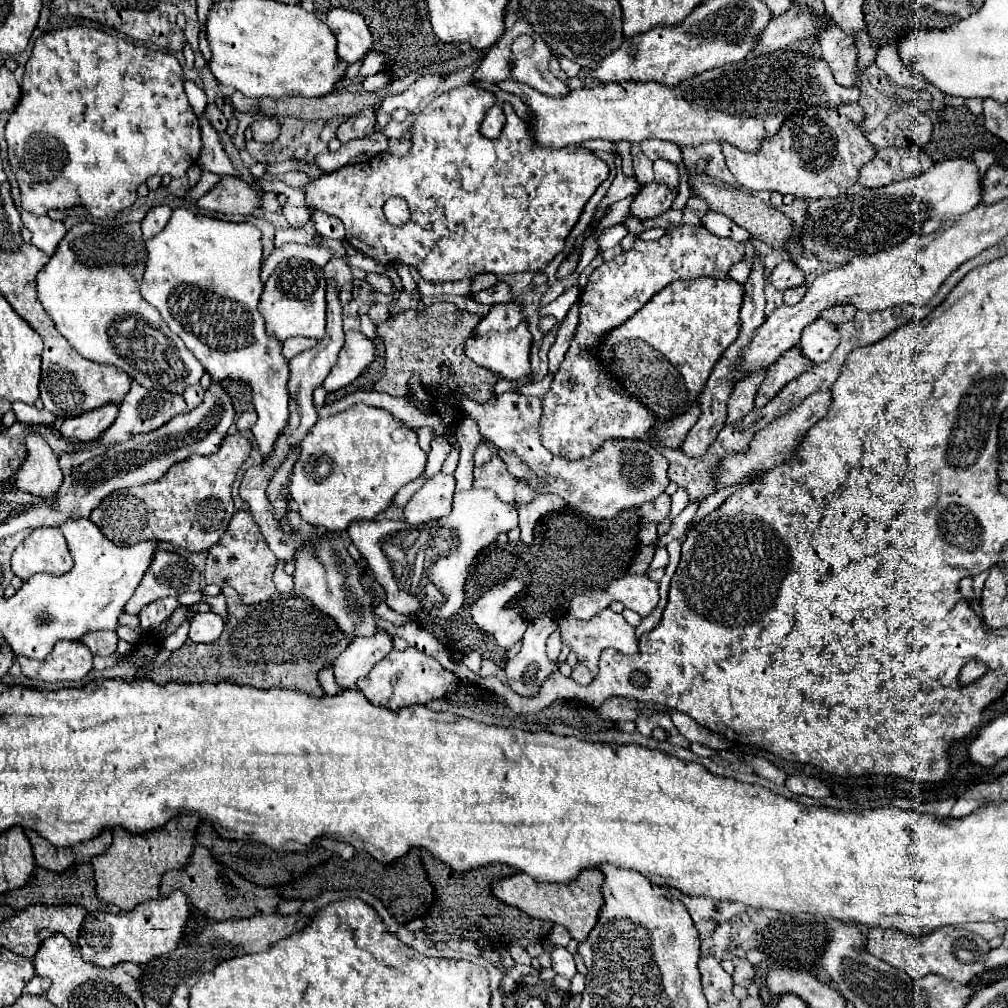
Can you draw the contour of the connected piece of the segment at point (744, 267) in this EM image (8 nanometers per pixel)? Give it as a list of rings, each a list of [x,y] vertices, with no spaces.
[[[740,260],[740,262],[736,262],[736,266],[732,266],[732,270],[728,272],[728,278],[736,280],[738,284],[744,284],[744,282],[746,282],[746,278],[748,278],[750,268],[752,268],[752,264],[750,264],[750,262]]]

